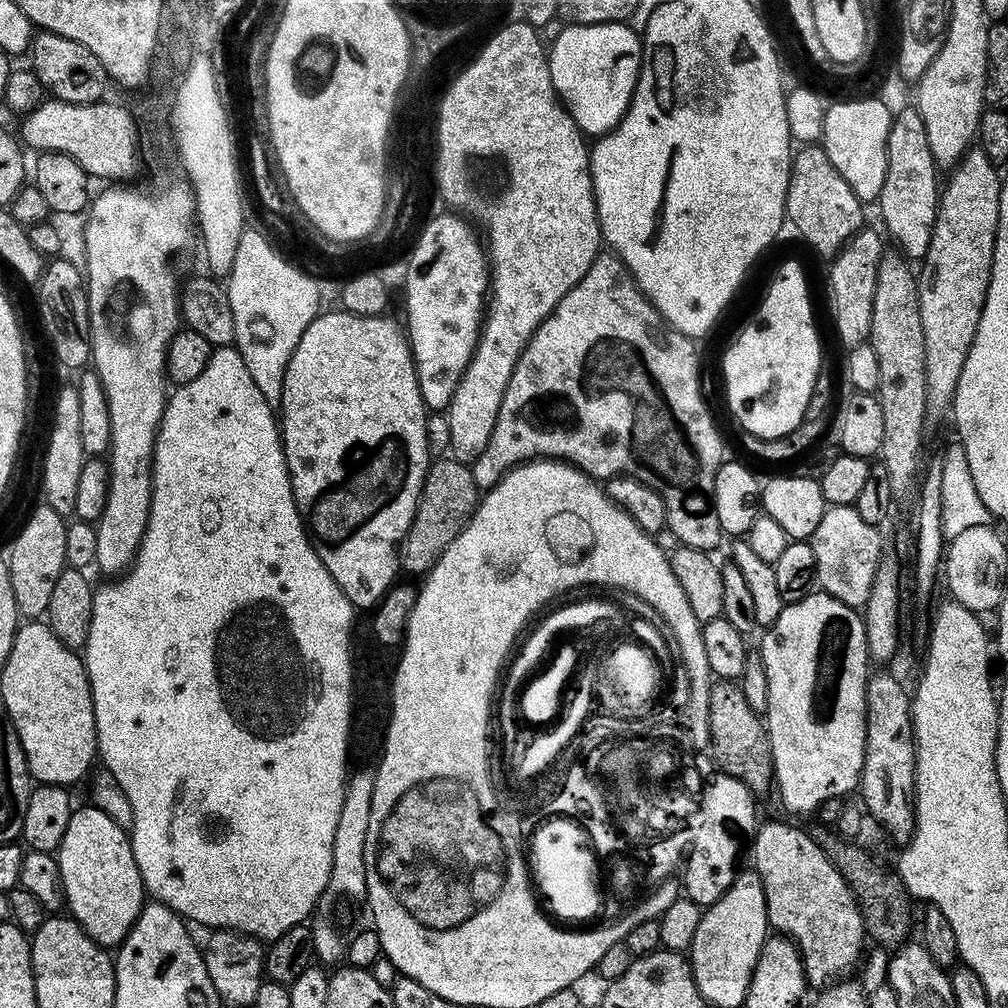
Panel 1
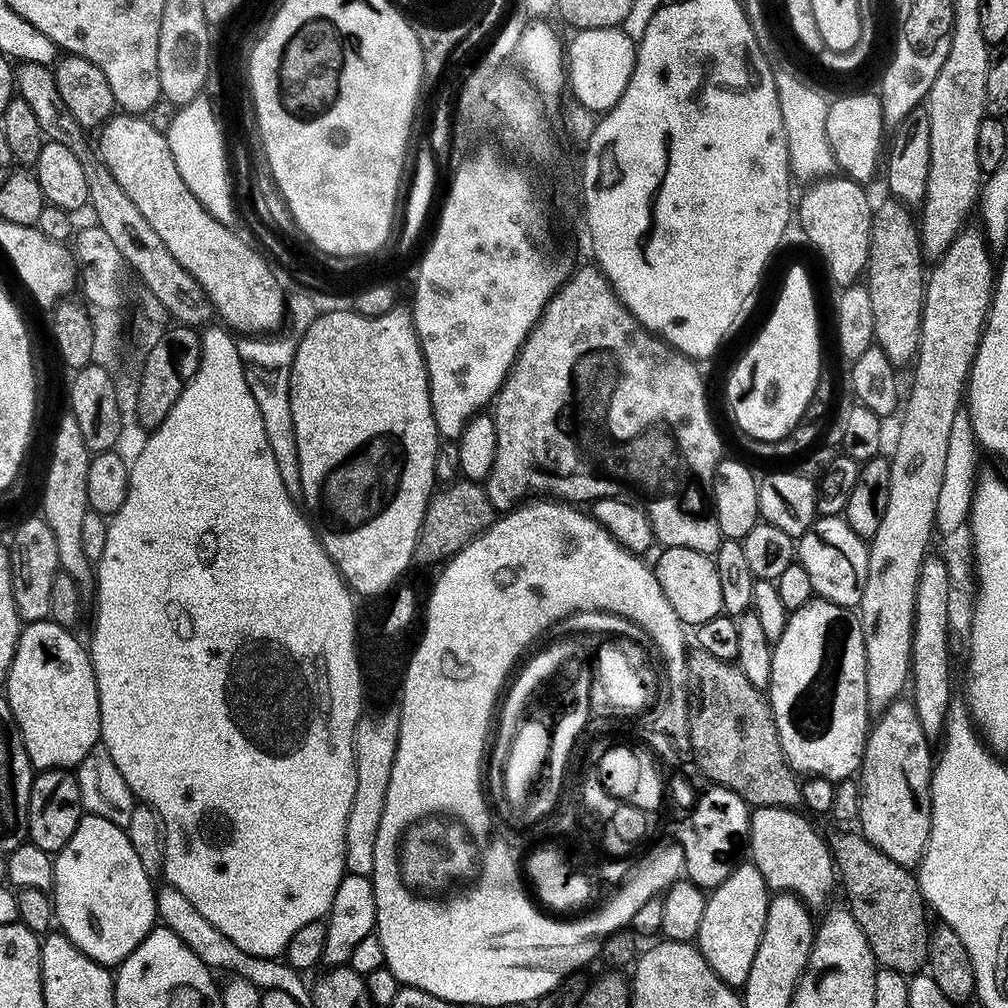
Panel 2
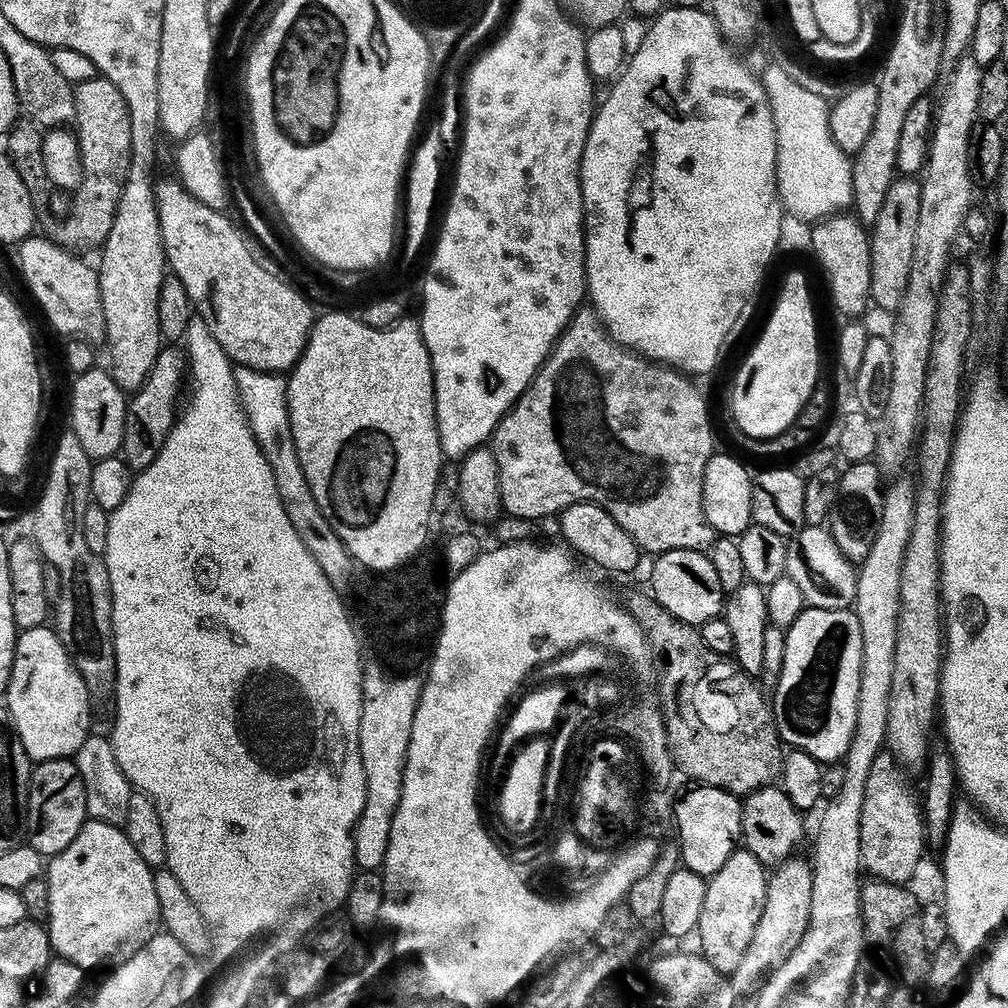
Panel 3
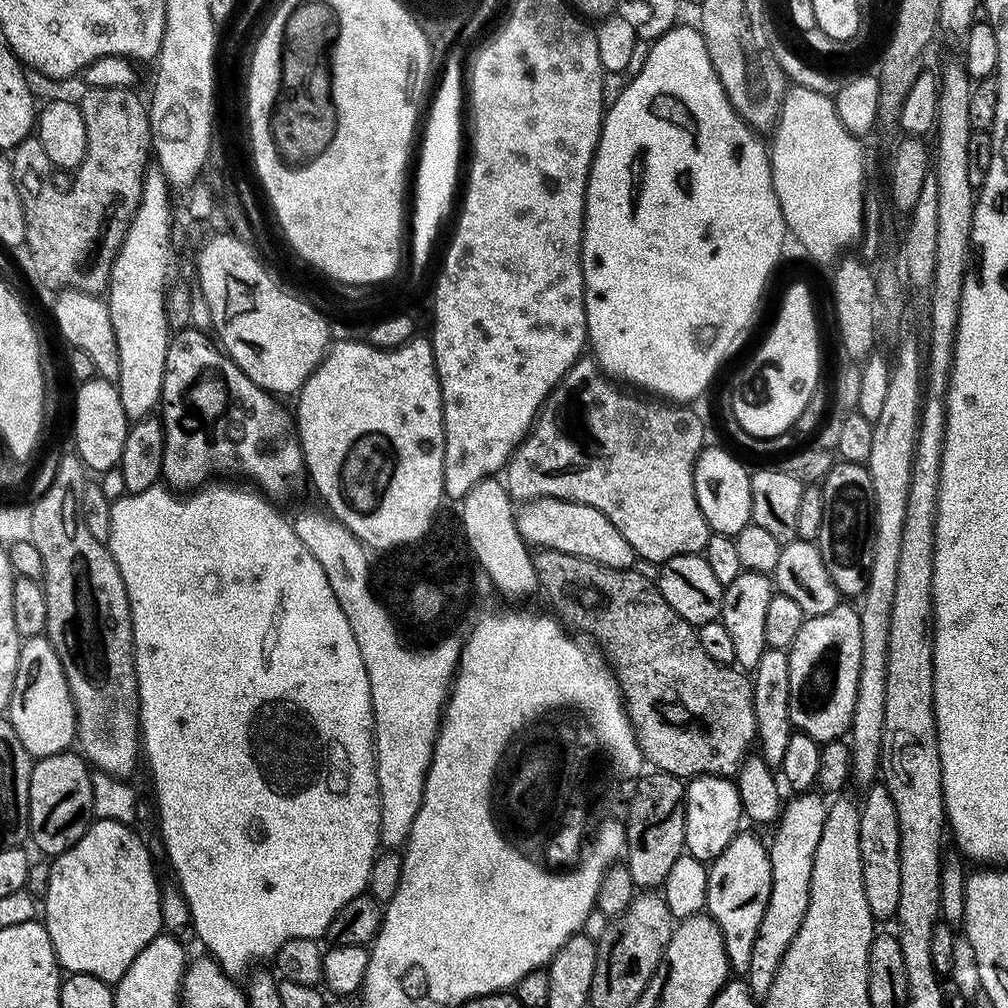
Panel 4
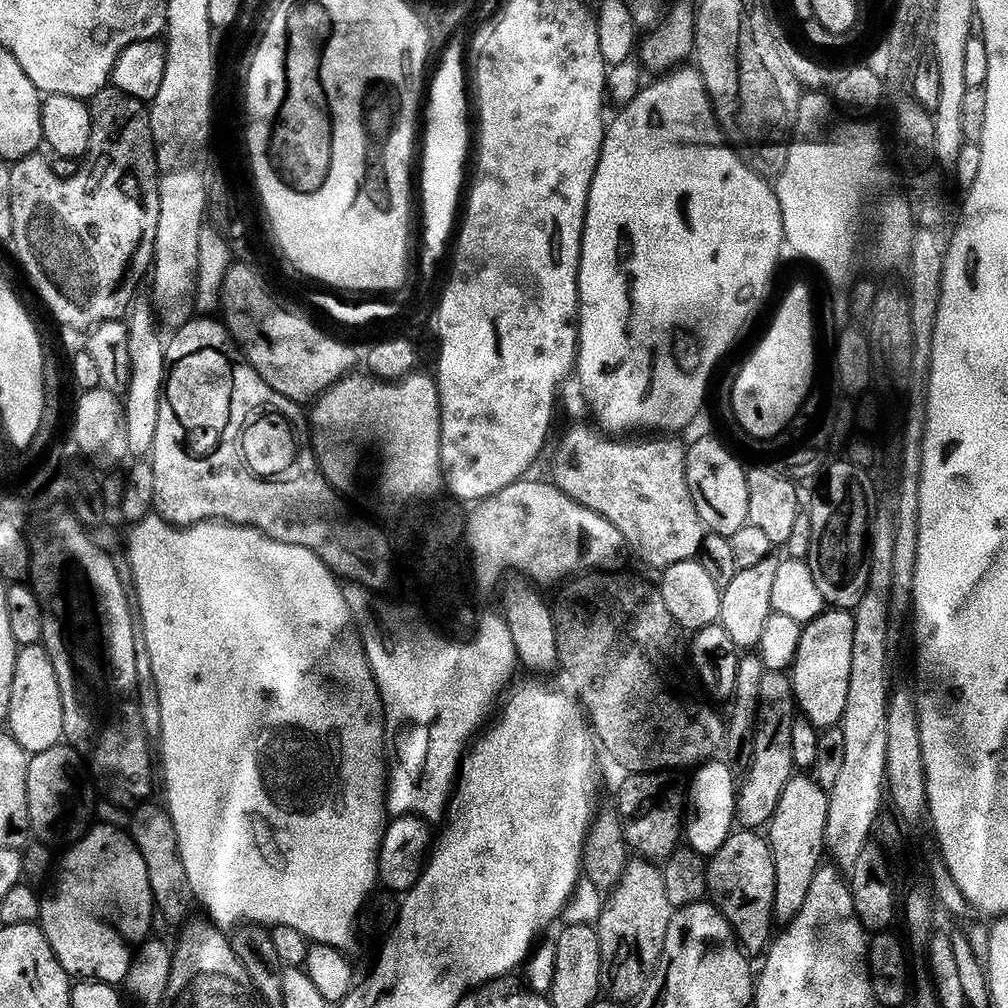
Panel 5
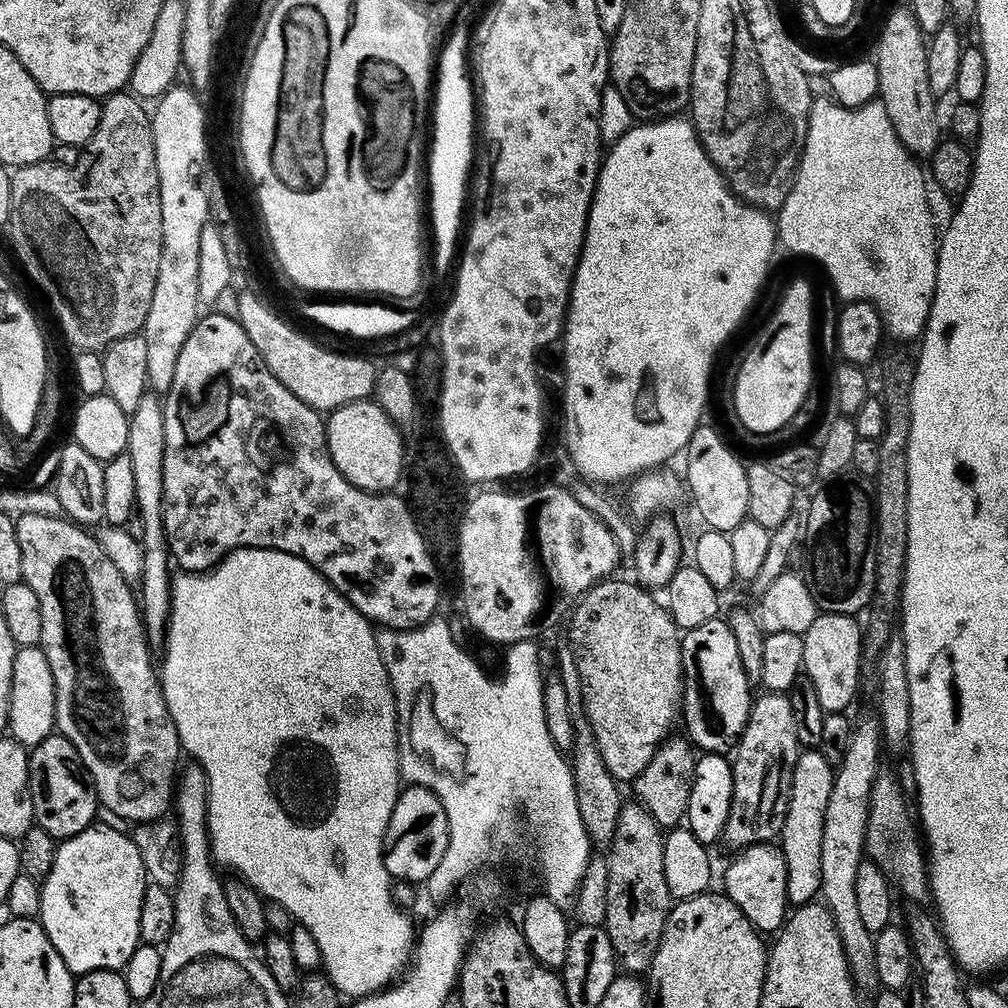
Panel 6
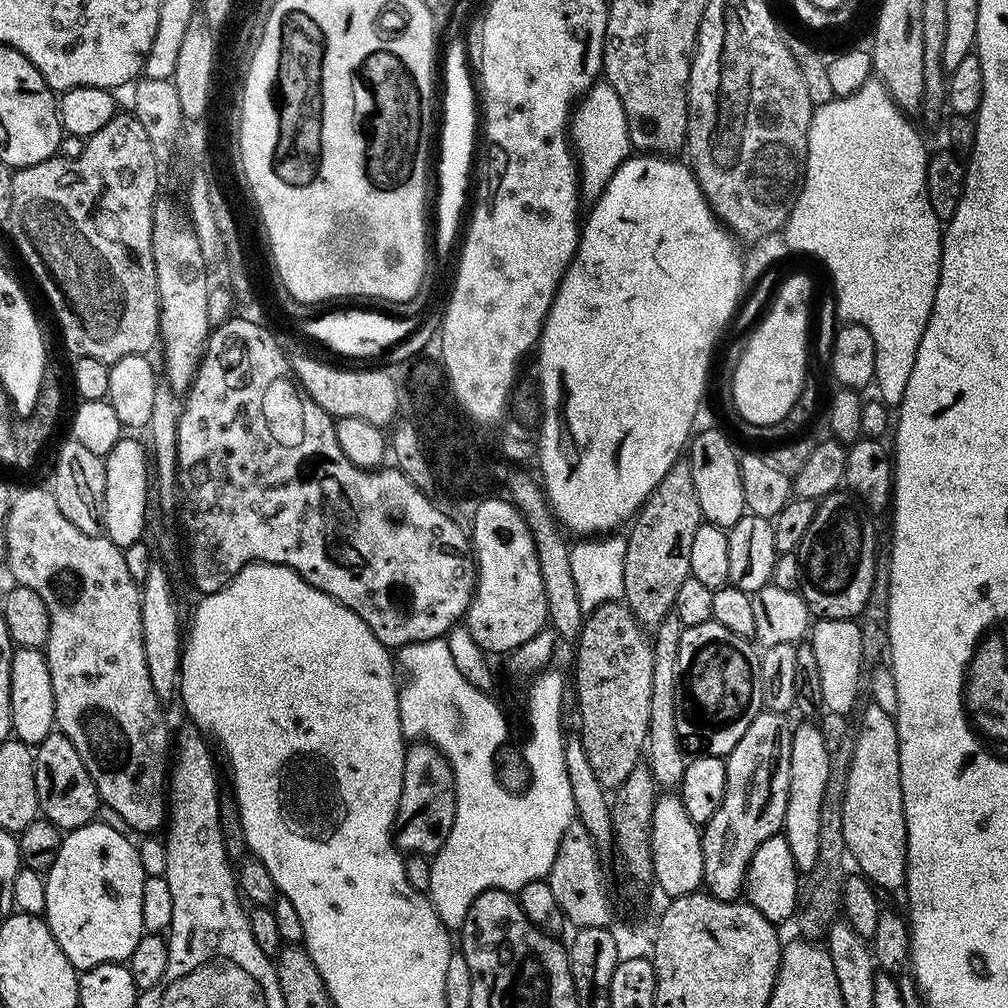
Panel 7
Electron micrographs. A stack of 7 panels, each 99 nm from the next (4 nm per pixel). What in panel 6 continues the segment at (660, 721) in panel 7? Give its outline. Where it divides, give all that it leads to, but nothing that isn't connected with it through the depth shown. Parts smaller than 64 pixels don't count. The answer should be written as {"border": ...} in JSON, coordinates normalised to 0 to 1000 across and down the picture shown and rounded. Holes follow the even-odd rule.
{"border":[[[664,729],[655,737],[649,750],[645,752],[641,764],[637,764],[637,768],[633,768],[625,778],[628,788],[631,789],[628,790],[630,797],[640,802],[649,815],[659,823],[674,818],[680,813],[685,780],[692,753],[688,739],[678,729],[675,729],[676,731],[671,729]]]}

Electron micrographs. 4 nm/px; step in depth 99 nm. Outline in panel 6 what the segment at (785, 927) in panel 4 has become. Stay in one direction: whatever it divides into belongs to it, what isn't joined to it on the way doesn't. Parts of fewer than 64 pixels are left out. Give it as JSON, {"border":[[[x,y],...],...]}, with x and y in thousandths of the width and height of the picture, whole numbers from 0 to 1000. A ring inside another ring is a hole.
{"border":[[[813,744],[795,745],[786,765],[782,803],[772,830],[772,840],[780,851],[780,887],[782,896],[786,899],[801,897],[813,889],[815,819],[819,812],[819,796],[823,796],[826,769],[827,759]]]}

